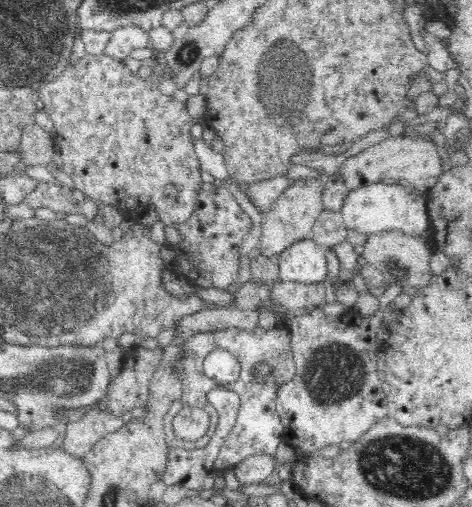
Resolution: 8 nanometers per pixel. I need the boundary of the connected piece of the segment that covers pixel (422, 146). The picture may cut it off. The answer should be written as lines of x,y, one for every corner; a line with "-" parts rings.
409,134
387,138
369,148
356,147
356,151
357,154
347,158
340,168
344,183
351,190
357,190
380,181
389,181
389,183
399,181
416,192
426,194
430,188
436,185
443,173
441,151
437,150
435,145
429,141
415,139

